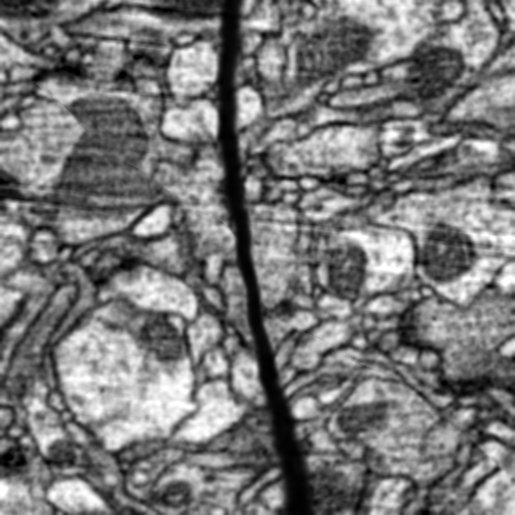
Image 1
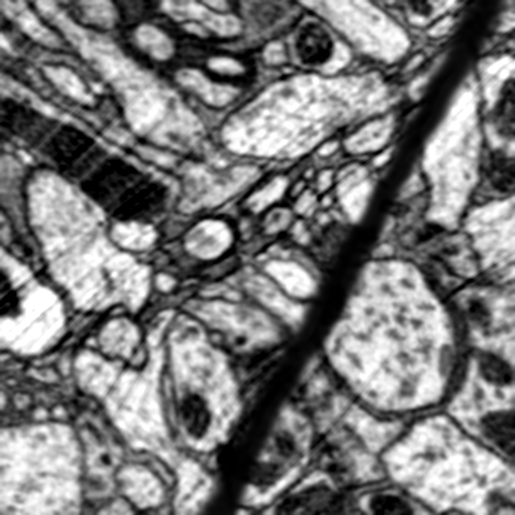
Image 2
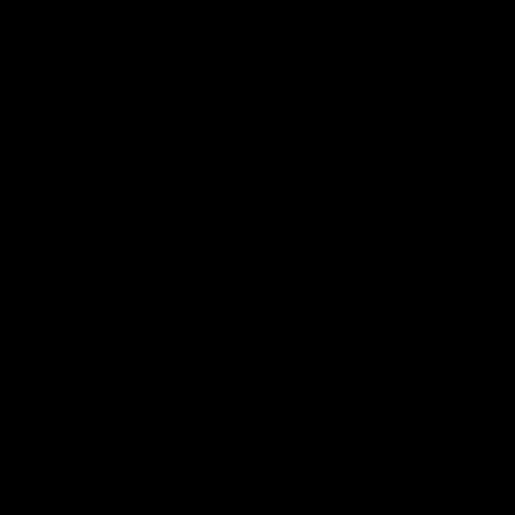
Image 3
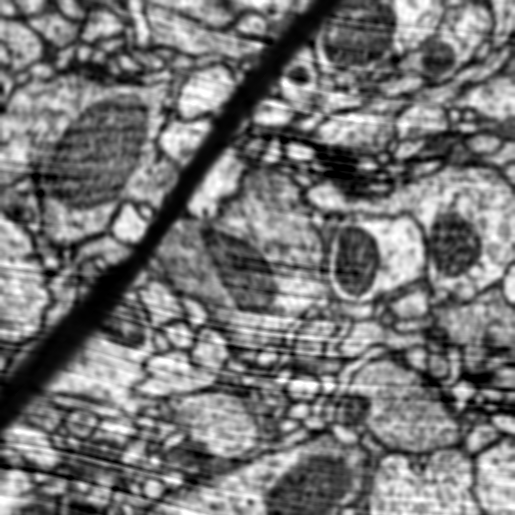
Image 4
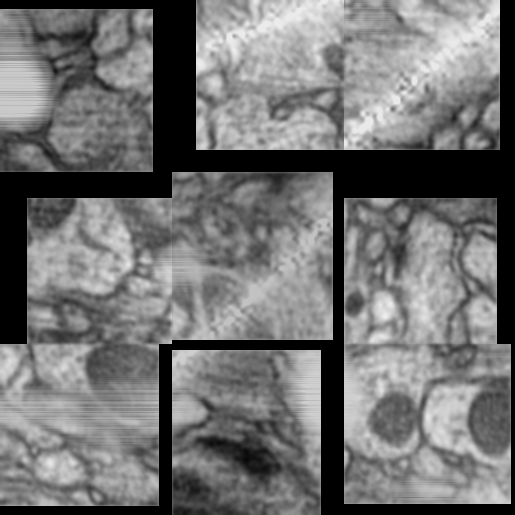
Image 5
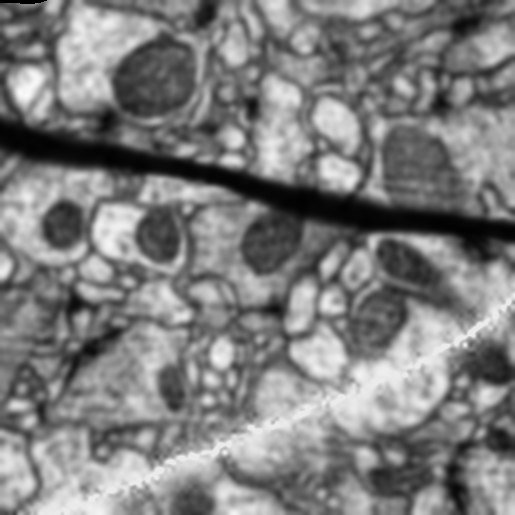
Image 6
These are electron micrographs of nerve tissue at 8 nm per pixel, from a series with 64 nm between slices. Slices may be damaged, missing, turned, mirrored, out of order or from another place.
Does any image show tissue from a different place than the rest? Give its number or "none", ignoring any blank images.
2

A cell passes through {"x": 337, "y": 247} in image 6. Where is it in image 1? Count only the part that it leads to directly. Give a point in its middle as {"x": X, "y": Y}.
{"x": 232, "y": 345}

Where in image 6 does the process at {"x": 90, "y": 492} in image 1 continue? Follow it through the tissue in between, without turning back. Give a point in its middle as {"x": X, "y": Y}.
{"x": 426, "y": 507}

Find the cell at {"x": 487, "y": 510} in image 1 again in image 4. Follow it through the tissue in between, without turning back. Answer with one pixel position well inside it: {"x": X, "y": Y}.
{"x": 510, "y": 483}

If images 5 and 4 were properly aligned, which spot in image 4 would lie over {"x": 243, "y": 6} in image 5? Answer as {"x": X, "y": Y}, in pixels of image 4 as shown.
{"x": 468, "y": 363}

